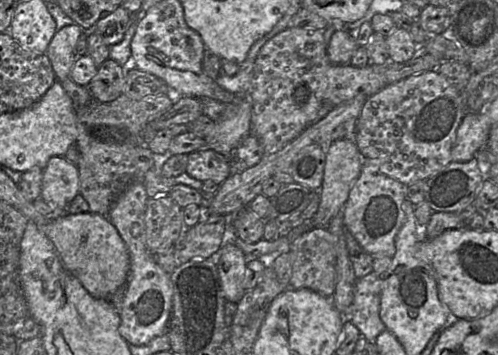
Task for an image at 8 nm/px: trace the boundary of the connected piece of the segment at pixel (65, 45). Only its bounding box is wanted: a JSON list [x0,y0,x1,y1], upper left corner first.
[45,24,84,80]

